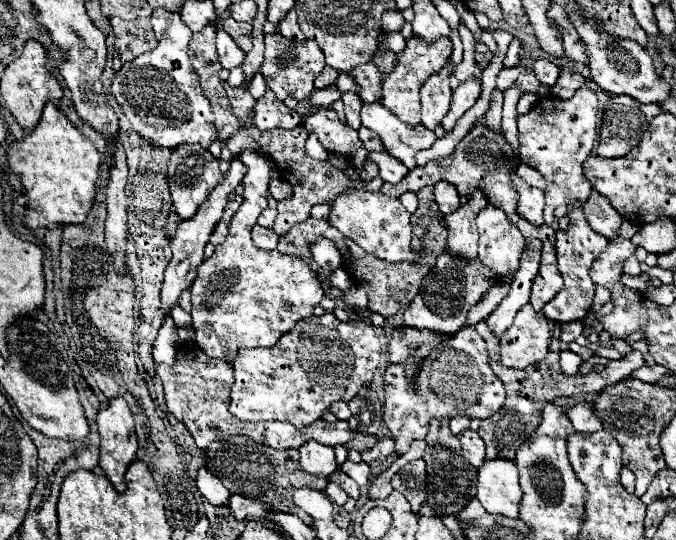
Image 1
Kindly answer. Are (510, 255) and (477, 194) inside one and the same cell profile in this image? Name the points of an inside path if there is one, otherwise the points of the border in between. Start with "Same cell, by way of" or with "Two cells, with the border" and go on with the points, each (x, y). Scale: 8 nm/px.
Two cells, with the border (478, 260), (479, 231), (477, 228), (476, 219), (478, 213), (482, 209), (484, 209), (484, 207), (487, 207), (489, 204)

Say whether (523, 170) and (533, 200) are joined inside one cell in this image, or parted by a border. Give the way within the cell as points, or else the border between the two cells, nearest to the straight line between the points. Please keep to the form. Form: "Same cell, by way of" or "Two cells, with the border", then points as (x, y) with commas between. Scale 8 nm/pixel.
Two cells, with the border (514, 169), (518, 177), (521, 177), (521, 180), (528, 183), (530, 187), (544, 191)

